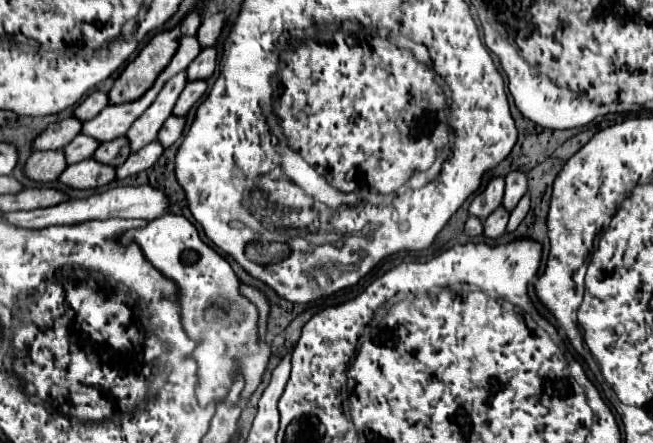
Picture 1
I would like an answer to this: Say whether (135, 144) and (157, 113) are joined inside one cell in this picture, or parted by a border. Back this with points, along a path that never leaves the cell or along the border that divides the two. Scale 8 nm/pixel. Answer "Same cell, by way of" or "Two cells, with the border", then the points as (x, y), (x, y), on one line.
Same cell, by way of (146, 129)

